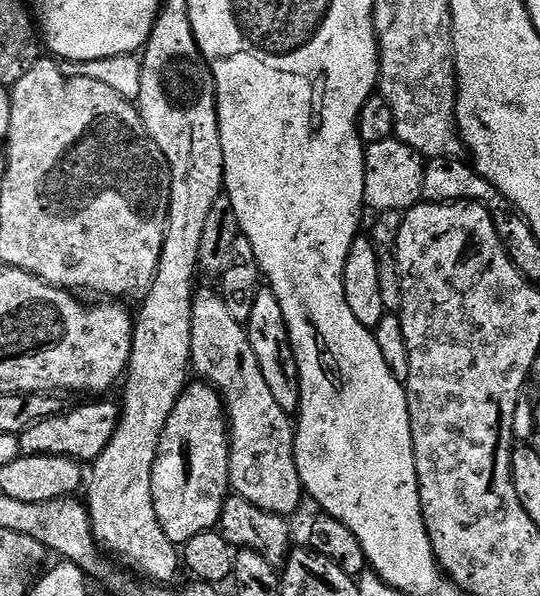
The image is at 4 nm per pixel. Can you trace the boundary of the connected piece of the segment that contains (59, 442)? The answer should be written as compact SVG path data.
M88 400L85 406L65 409L62 414L55 414L38 424L34 428L26 428L26 432L19 434L21 455L30 456L66 456L75 458L81 464L91 464L98 455L110 444L116 426L120 422L121 407L108 400Z

